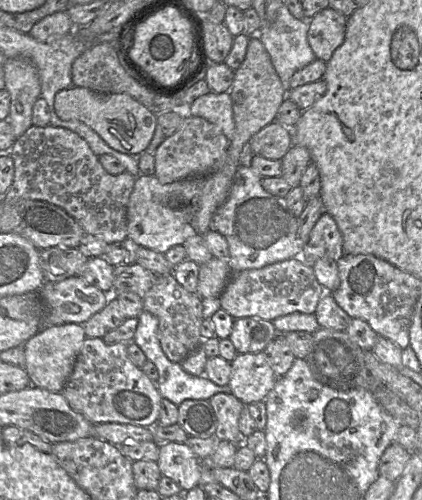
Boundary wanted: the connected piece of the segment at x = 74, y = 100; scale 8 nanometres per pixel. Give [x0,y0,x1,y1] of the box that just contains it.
[54,86,156,155]

